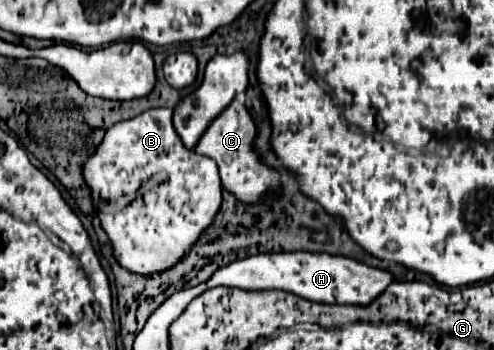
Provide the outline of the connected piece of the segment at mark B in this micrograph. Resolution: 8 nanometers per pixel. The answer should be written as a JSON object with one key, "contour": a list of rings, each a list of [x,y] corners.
{"contour":[[[170,108],[146,110],[106,130],[102,144],[84,164],[84,180],[92,188],[94,208],[114,244],[116,260],[132,272],[154,274],[174,266],[210,226],[222,200],[222,184],[214,160],[184,148],[172,126]]]}

